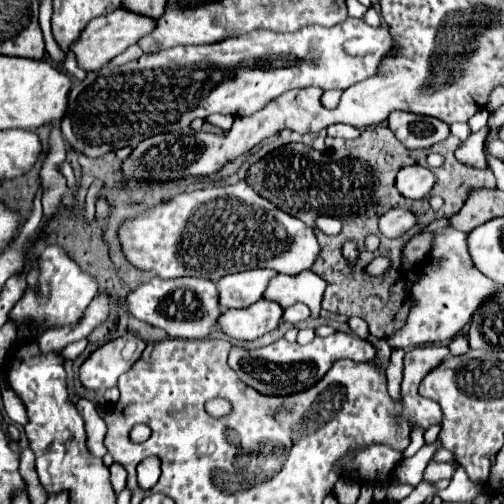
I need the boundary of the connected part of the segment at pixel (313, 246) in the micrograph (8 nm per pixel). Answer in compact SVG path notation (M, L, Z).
M244 181L230 187L208 187L192 193L176 195L170 203L148 209L120 227L120 241L128 261L144 271L154 271L162 279L202 277L218 281L224 275L268 267L284 275L296 275L314 265L320 255L320 245L310 227L300 219L276 209L268 199L252 191Z

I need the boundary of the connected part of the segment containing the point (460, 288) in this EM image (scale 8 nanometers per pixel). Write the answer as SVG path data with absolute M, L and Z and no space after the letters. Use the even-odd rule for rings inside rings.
M448 219L432 221L426 231L438 233L430 251L432 261L430 265L424 265L424 275L412 287L414 307L411 307L406 325L388 339L390 347L412 349L426 343L450 341L464 329L466 323L470 323L472 313L476 313L482 303L490 301L498 293L496 283L476 269L468 253L466 233L448 229Z

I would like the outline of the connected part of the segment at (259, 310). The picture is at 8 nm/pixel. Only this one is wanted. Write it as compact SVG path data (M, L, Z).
M260 299L244 309L228 309L220 315L220 329L236 341L254 341L278 327L284 309L274 301Z

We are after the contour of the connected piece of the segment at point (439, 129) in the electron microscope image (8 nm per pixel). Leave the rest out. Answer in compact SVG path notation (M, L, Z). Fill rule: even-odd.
M404 111L390 113L388 127L406 149L428 149L450 135L450 129L444 125L444 121Z

